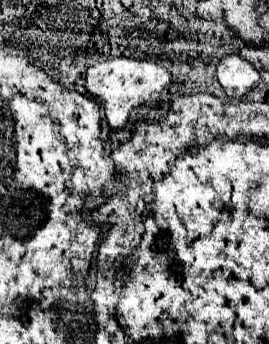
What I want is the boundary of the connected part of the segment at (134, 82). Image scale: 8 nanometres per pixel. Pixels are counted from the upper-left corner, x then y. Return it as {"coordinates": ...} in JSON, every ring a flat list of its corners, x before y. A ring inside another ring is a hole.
{"coordinates":[[113,58,99,62,87,70,87,90,93,96,103,96,105,114,109,120,109,126,113,130,121,130,127,126,131,112,139,106,156,108,161,104,161,92,173,82,173,76,167,68,147,62,147,60,133,60,133,58]]}

